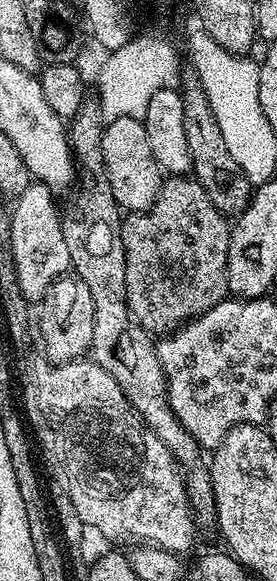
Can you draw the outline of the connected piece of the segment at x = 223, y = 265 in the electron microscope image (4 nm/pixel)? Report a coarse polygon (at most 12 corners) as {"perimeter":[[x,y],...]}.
{"perimeter":[[192,176],[119,223],[126,300],[167,336],[229,297],[232,227]]}

